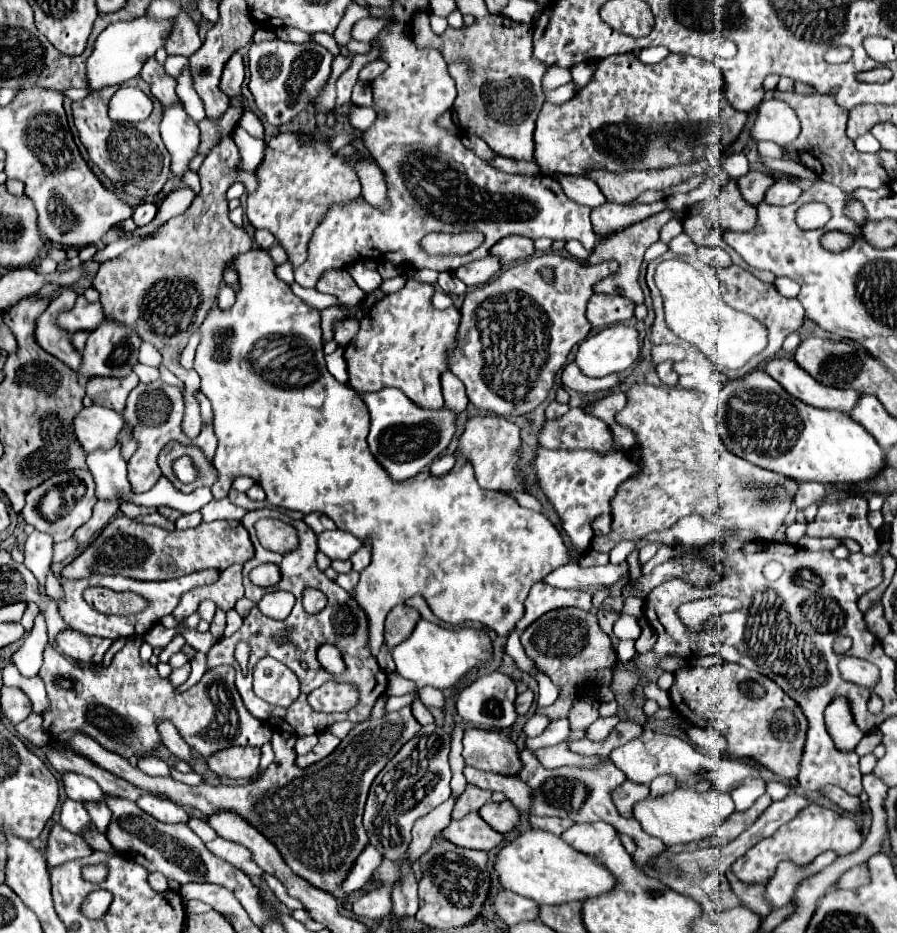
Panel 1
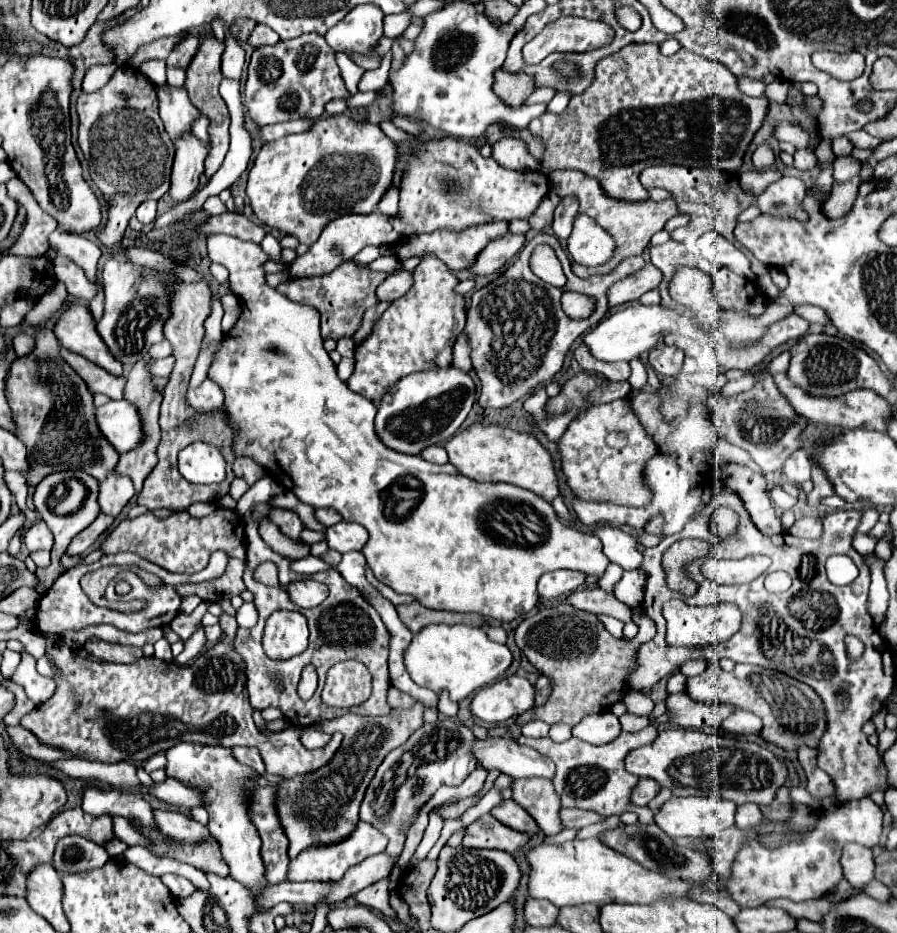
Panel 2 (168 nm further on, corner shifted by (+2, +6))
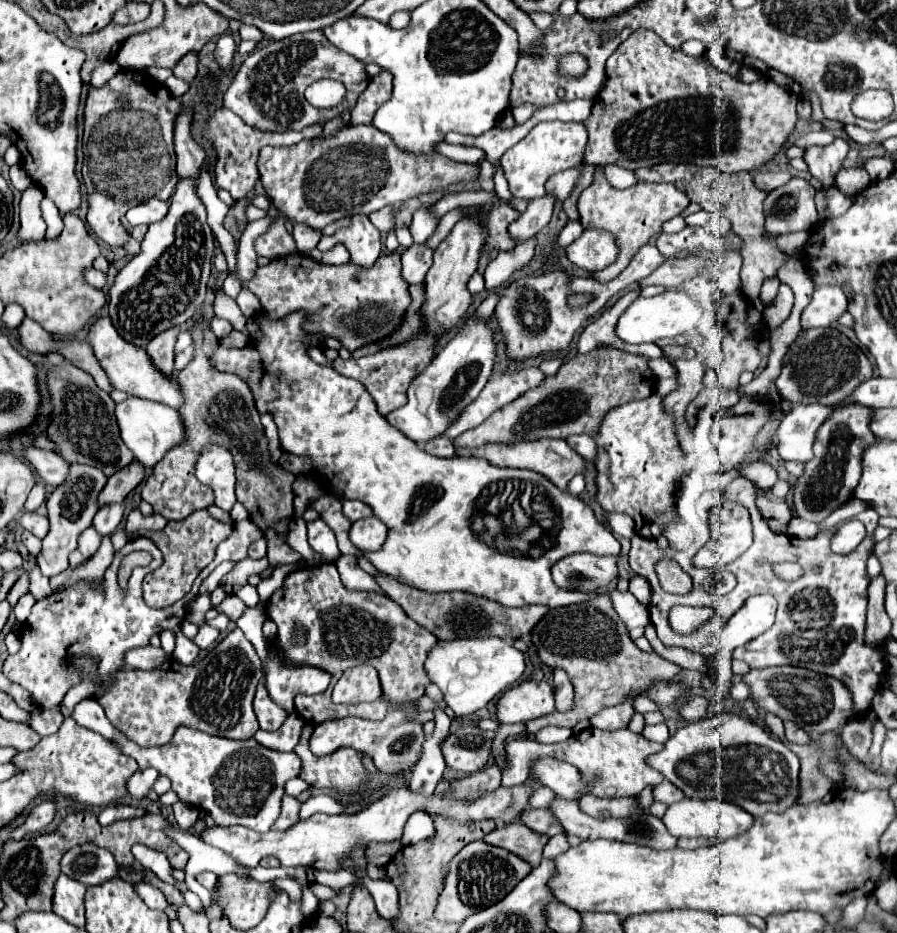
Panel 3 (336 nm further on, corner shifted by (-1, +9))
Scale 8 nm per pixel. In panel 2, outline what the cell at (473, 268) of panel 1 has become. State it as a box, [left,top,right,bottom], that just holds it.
[467,233,525,277]

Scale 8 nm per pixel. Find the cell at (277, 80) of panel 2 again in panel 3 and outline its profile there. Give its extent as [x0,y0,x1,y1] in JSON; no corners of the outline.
[222,30,370,130]

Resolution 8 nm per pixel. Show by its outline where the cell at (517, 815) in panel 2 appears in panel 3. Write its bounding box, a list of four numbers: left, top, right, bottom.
[522,808,564,836]

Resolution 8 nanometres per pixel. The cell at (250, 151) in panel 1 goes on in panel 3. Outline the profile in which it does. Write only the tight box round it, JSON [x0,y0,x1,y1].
[214,34,236,72]

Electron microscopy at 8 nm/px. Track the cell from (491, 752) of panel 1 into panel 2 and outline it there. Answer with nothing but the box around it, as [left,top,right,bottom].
[473,737,555,779]

